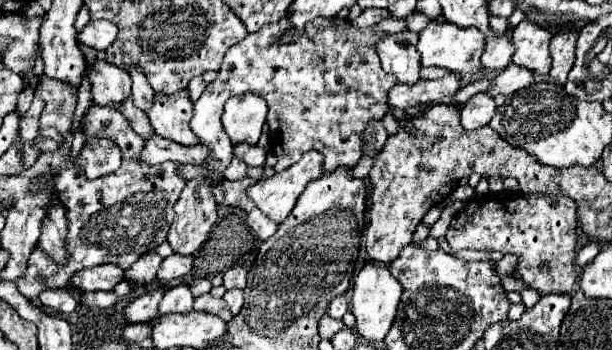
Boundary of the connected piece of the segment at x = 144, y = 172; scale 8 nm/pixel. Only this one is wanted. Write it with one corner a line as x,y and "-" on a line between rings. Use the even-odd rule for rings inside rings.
90,106
84,114
82,130
88,140
108,138
112,142
118,142
118,148
122,150
122,164
116,172
100,176
96,180
88,180
80,168
76,170
76,166
56,174
54,190
60,202
66,206
68,218
68,258
64,264
58,264
42,248
36,246
32,250
24,276
16,280
20,294
24,294
28,300
38,298
44,288
66,288
68,280
78,270
100,264
116,264
122,270
128,270
142,254
154,250
166,240
168,228
174,218
174,204
178,202
180,192
186,186
186,180
178,172
180,164
148,166
140,160
144,138
140,138
132,130
128,120
120,112
106,106
-
100,228
110,228
110,242
108,232
104,236
104,230

